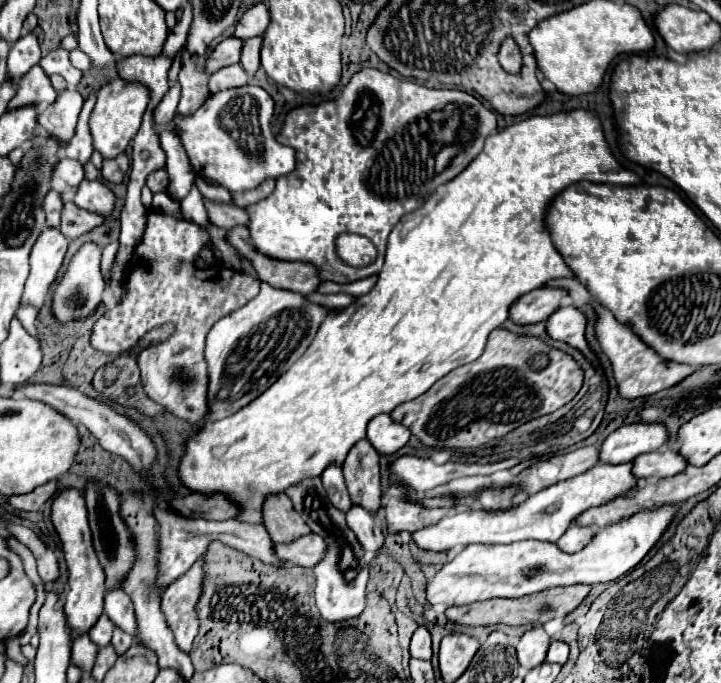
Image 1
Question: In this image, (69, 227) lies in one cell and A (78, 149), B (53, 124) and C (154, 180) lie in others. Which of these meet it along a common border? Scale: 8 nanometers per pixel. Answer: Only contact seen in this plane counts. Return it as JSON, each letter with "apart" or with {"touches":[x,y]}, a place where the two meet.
{"A":"apart","B":"apart","C":"apart"}

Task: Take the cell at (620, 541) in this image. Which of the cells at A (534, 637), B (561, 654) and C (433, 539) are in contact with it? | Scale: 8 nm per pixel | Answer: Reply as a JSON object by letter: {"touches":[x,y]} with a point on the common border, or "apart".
{"A":"apart","B":"apart","C":{"touches":[520,539]}}

